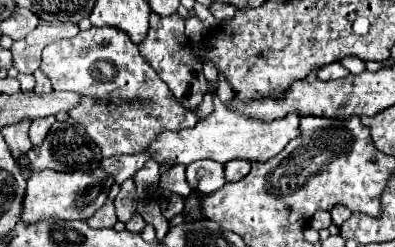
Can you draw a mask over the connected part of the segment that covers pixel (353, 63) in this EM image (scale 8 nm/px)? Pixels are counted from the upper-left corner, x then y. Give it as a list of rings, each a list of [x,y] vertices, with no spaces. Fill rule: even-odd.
[[[347,56],[340,60],[340,63],[352,74],[359,74],[366,69],[365,62],[354,56]]]

